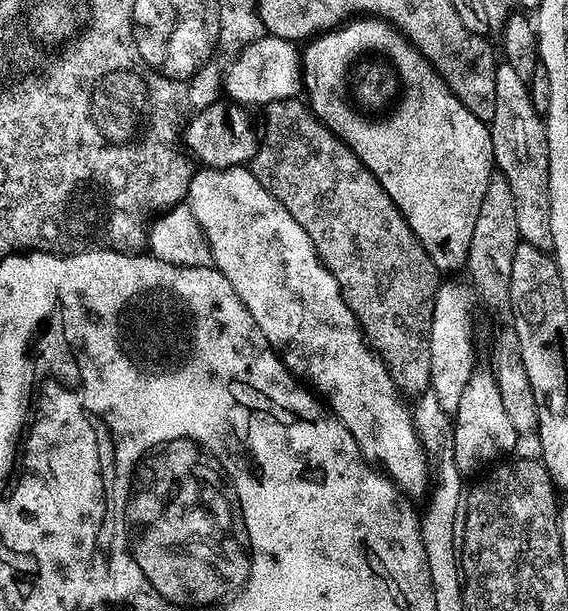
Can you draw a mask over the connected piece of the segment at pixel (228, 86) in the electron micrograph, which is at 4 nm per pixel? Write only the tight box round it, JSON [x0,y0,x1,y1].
[223,35,302,106]

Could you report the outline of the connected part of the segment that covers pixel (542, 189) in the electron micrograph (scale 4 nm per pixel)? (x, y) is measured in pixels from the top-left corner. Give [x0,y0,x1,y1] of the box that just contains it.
[490,62,552,250]

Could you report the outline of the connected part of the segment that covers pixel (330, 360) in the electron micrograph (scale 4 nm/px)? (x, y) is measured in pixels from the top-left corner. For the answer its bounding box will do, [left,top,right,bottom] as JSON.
[186,166,430,497]

